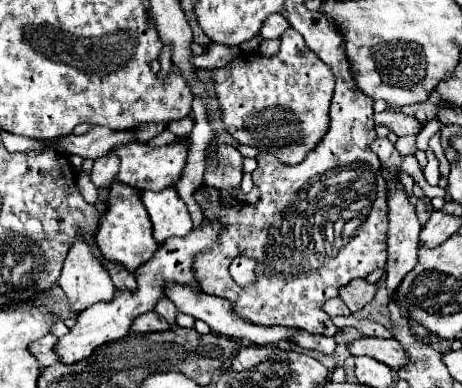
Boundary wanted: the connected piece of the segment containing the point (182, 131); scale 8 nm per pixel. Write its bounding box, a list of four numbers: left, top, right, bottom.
[167,118,195,138]

